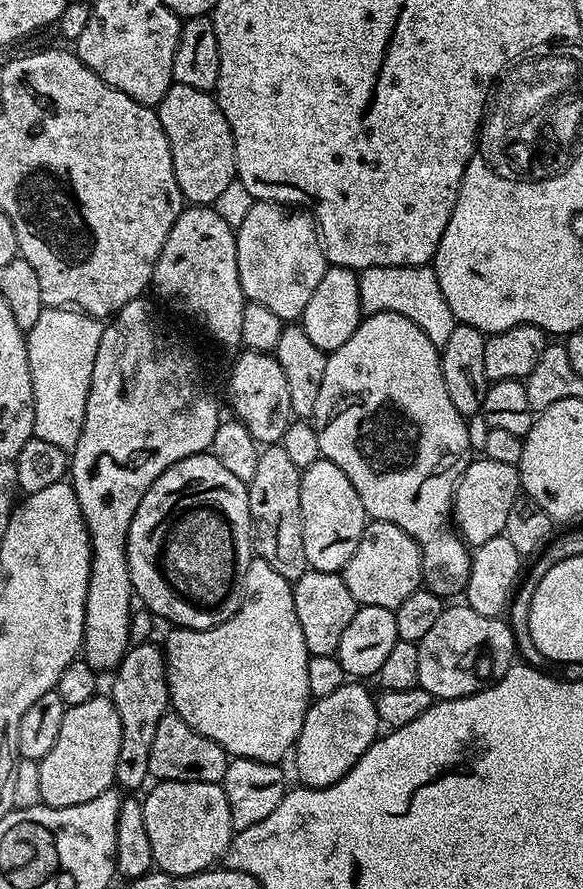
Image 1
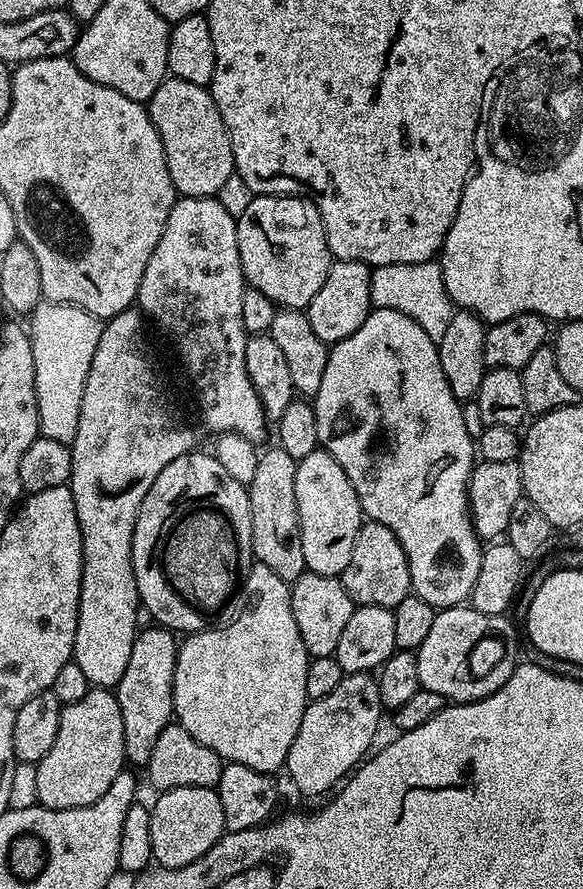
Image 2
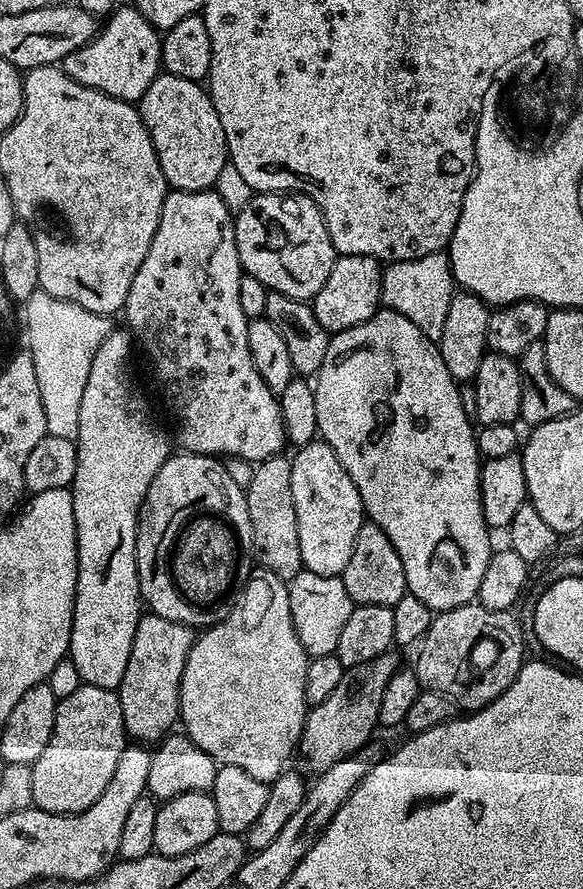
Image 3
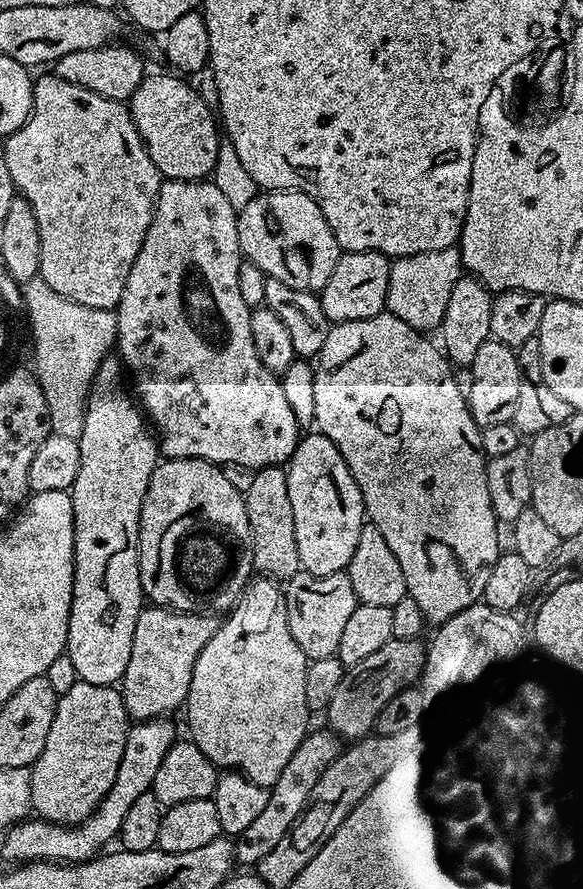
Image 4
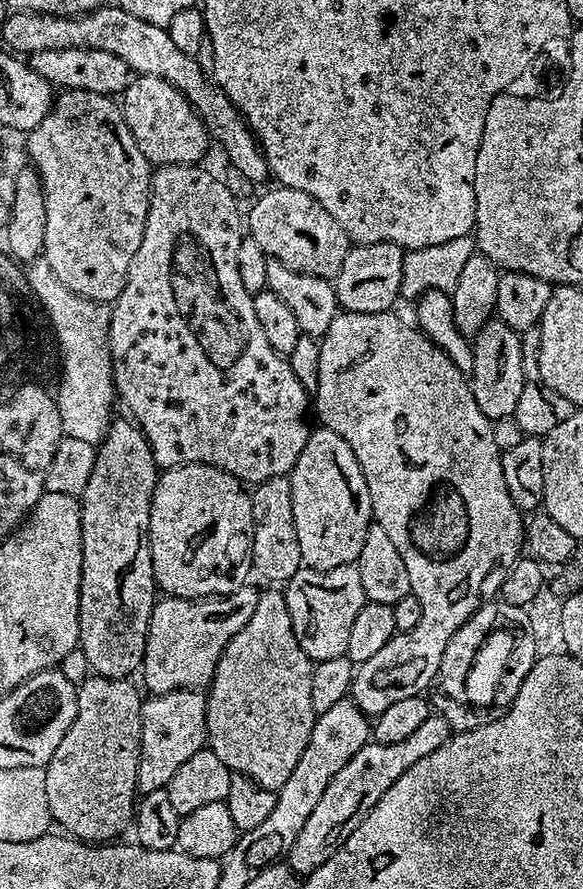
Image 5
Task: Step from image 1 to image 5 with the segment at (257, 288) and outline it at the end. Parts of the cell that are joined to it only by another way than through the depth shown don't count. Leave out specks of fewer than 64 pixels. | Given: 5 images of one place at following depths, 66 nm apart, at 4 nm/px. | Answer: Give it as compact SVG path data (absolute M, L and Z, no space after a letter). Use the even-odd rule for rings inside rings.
M272 186L269 192L262 193L253 202L252 209L246 212L246 232L250 239L264 251L265 256L277 260L290 270L307 276L334 278L350 247L349 238L342 230L342 226L338 226L338 222L334 222L334 218L330 218L330 214L322 210L317 200L310 198L310 194L302 194L302 190L283 186Z

